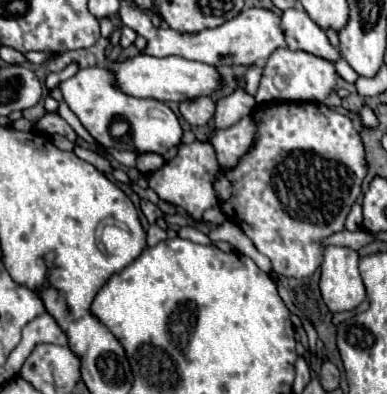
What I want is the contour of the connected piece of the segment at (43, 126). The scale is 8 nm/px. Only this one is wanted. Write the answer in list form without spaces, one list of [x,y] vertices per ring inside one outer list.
[[[46,114],[44,118],[40,118],[38,122],[36,122],[36,128],[38,130],[44,130],[44,132],[48,132],[48,134],[62,134],[62,136],[66,136],[70,142],[76,142],[78,140],[78,134],[70,128],[70,124],[64,120],[64,118],[60,118],[58,114]]]

